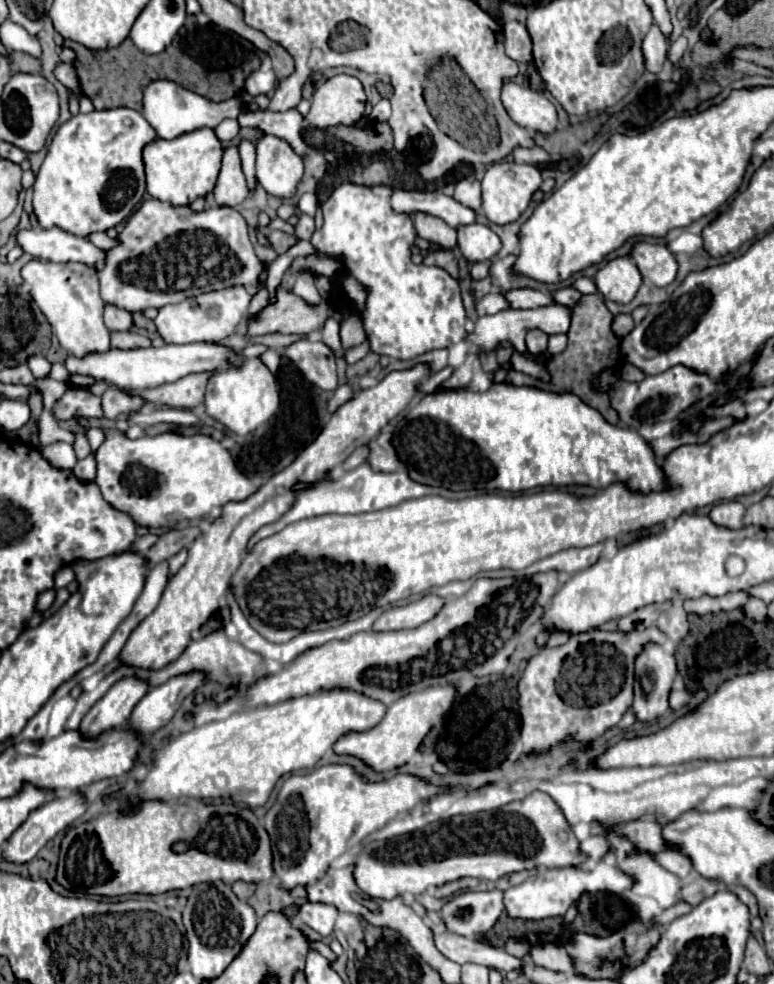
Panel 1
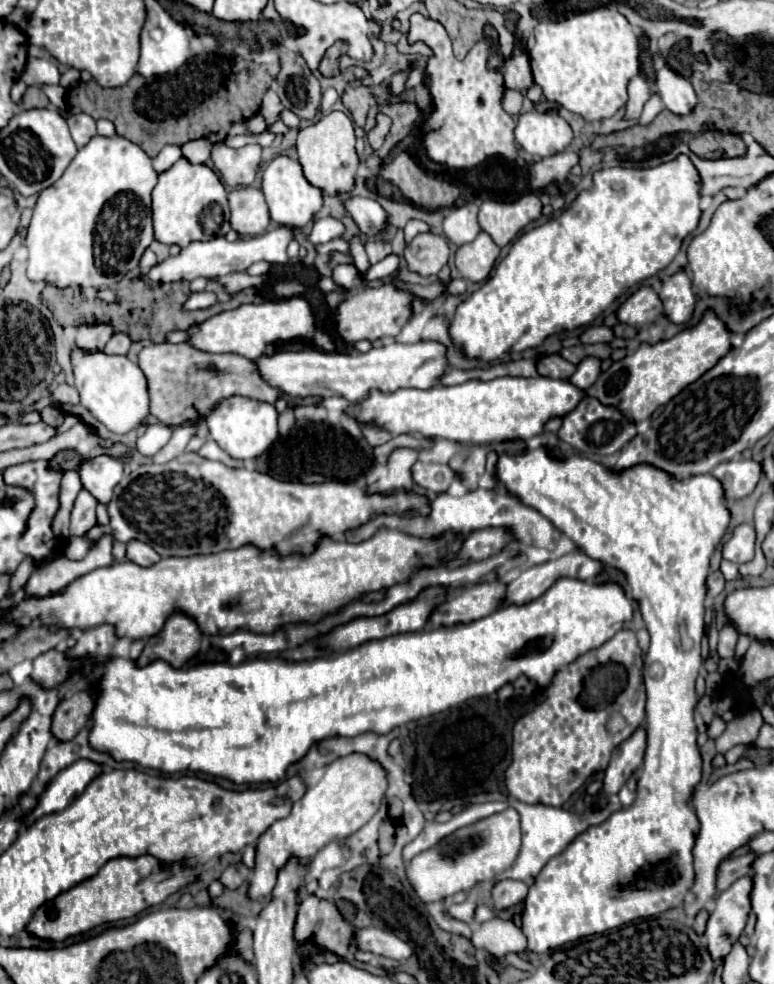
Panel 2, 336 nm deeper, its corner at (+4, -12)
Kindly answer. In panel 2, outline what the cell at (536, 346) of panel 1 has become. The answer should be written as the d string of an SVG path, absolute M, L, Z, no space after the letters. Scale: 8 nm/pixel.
M558 354L546 356L546 358L542 358L538 362L538 372L542 376L550 376L550 378L562 378L562 380L566 380L566 378L570 378L574 374L574 370L576 370L576 366L572 362L568 362L568 360L564 360Z

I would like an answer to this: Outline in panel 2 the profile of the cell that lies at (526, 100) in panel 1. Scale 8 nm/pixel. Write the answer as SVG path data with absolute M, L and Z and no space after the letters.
M530 112L518 118L514 138L528 154L546 158L568 148L572 142L572 128L558 114Z

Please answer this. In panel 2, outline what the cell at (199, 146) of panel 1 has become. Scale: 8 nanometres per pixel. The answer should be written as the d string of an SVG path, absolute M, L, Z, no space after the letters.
M180 158L170 170L158 176L158 184L152 190L152 220L156 240L166 246L178 244L186 248L194 240L224 236L230 230L230 208L226 190L216 172L206 164L192 166Z

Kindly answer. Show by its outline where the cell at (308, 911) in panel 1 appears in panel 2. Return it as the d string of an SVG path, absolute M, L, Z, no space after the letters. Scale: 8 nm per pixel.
M380 928L356 930L356 944L360 950L370 950L392 960L406 960L412 956L412 946L408 942Z

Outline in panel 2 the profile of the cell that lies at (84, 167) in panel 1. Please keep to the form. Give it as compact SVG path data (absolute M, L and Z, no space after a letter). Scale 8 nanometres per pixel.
M122 136L92 138L88 146L78 150L62 178L38 196L26 236L26 246L30 252L28 278L34 282L50 282L58 288L78 286L82 290L104 290L118 284L138 266L140 256L154 240L150 192L156 186L156 178L158 174L152 168L150 156L134 142Z

